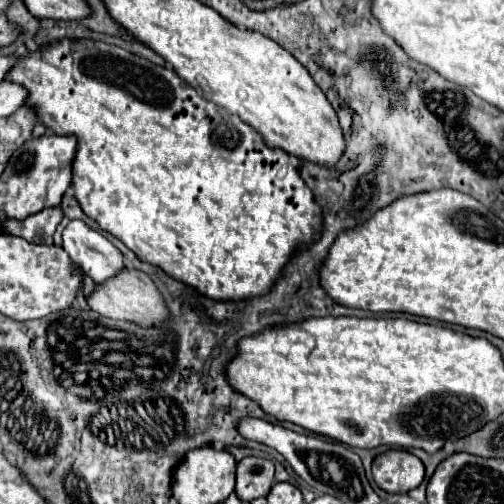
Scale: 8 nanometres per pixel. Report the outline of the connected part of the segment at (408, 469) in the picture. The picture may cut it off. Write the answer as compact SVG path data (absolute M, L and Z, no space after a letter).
M386 450L374 458L372 476L378 488L390 494L404 494L424 480L424 464L406 450Z

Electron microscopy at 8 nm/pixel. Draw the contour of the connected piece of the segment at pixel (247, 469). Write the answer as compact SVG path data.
M248 456L238 462L238 474L236 474L236 494L252 502L256 498L262 498L270 492L274 484L274 464L266 458Z

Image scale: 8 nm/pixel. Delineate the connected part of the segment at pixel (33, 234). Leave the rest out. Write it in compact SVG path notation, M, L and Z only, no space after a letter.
M62 206L44 208L38 214L32 214L24 220L4 220L2 228L6 234L20 236L32 244L52 244L56 226L62 222Z

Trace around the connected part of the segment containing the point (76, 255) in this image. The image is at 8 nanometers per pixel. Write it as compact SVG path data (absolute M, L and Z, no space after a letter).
M70 220L64 228L62 248L94 282L104 282L124 266L122 252L82 220Z

